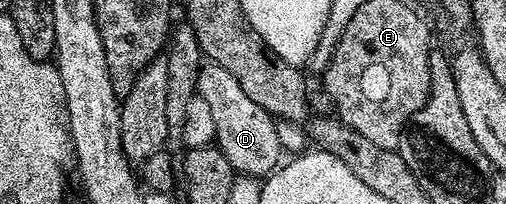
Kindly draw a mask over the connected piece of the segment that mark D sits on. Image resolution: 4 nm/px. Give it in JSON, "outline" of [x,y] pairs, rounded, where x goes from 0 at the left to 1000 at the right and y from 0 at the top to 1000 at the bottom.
{"outline":[[[419,309],[407,314],[389,392],[389,471],[413,515],[425,583],[427,725],[457,799],[462,838],[488,868],[522,877],[549,824],[559,735],[542,578],[520,544],[512,505],[496,505],[496,485],[488,485],[488,461],[472,407],[464,407],[464,368],[457,368],[457,348],[441,348],[441,328]]]}

